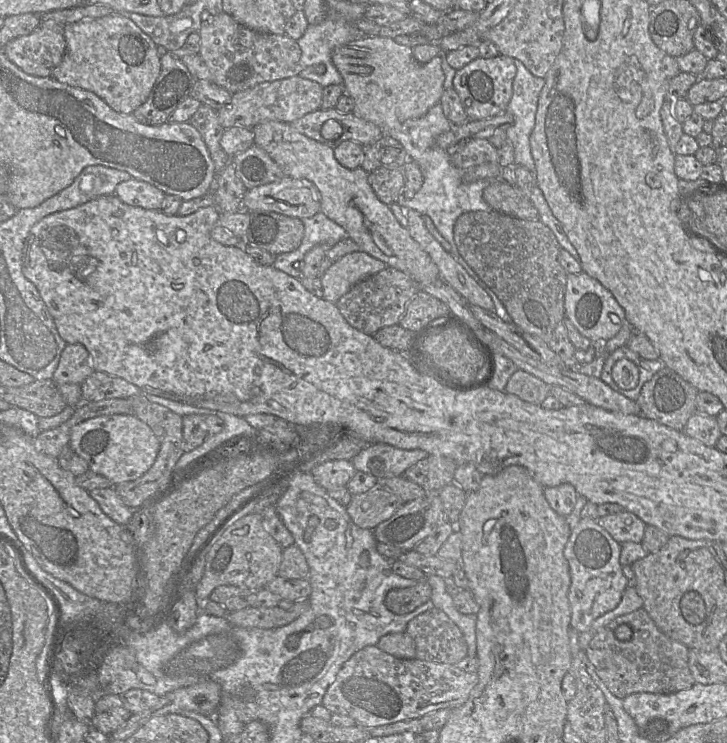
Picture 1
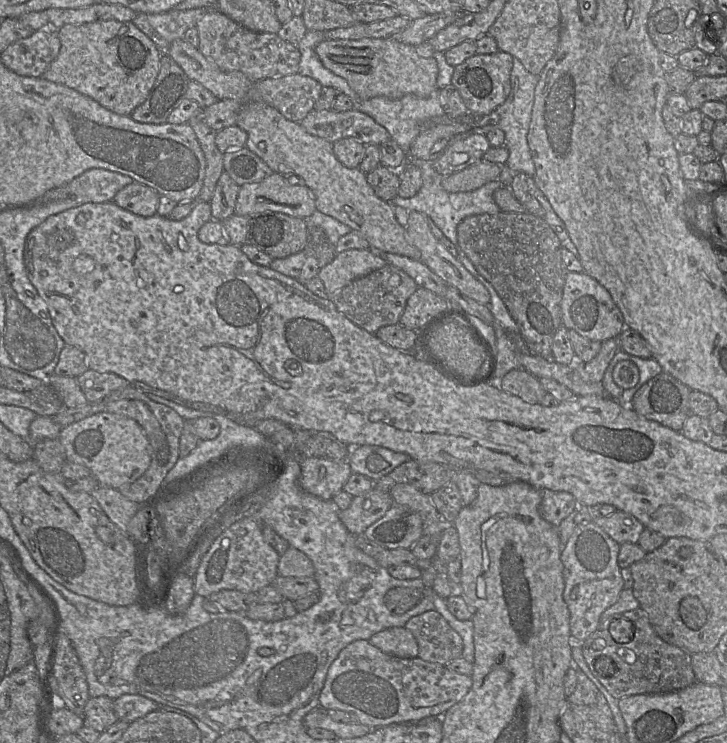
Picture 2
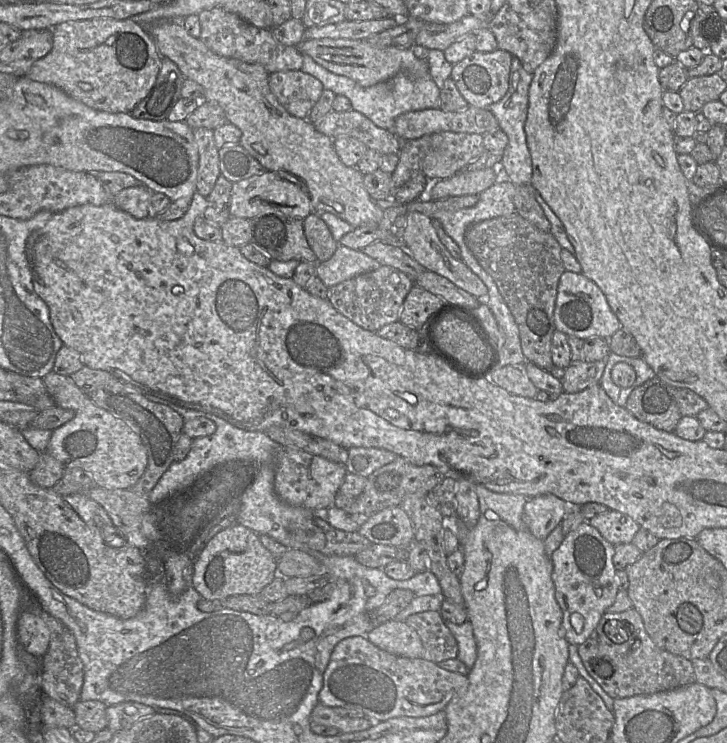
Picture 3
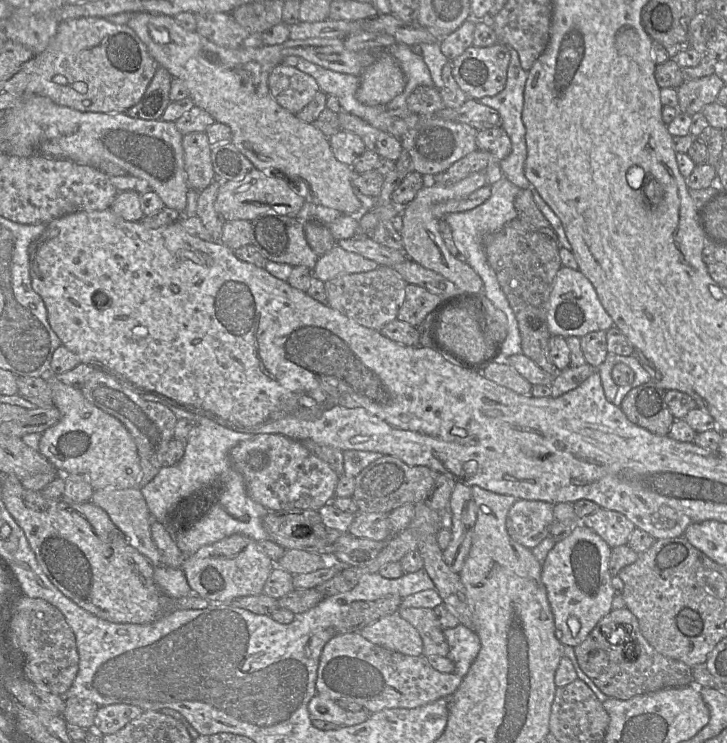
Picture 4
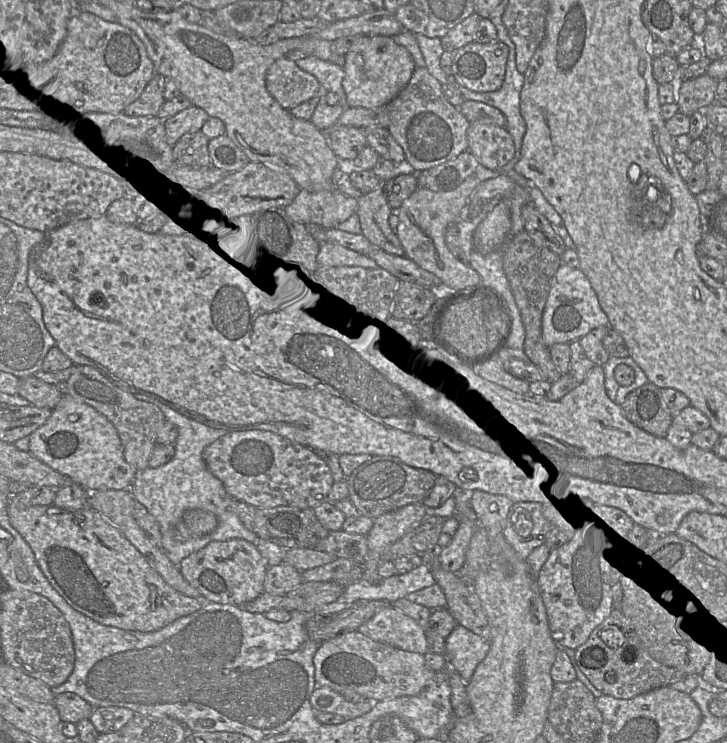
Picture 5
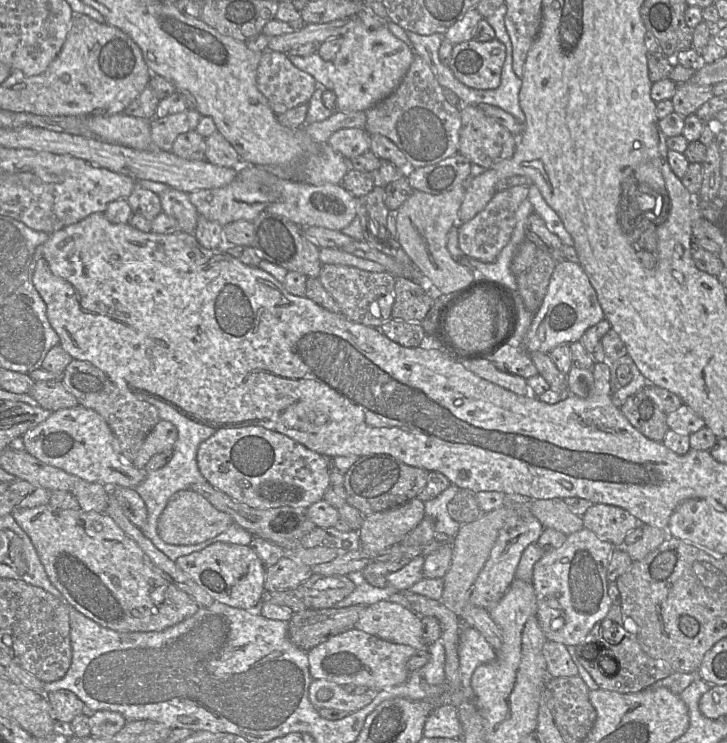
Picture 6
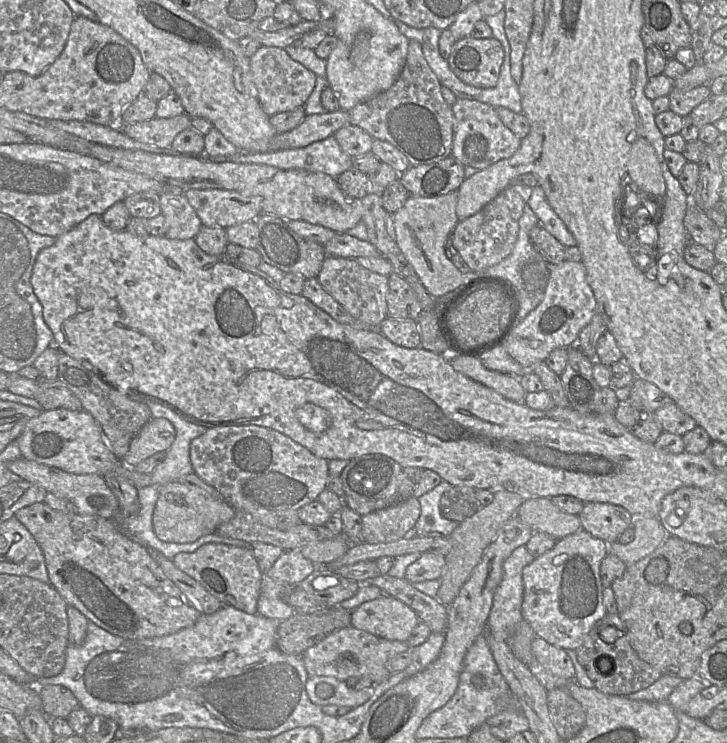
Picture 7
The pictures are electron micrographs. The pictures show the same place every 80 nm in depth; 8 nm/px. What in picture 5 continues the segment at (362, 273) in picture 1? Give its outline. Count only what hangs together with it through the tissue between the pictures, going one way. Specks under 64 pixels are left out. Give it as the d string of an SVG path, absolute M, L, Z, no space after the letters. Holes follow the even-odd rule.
M324 242L318 253L318 277L320 272L330 271L339 267L359 267L375 269L377 264L366 255L349 250L339 244Z

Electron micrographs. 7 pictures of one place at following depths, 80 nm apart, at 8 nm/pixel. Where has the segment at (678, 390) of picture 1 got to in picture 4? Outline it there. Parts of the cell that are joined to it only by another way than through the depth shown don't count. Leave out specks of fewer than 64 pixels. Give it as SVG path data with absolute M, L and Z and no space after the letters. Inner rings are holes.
M650 380L632 388L620 408L632 423L656 435L667 435L675 418L665 395L666 390Z

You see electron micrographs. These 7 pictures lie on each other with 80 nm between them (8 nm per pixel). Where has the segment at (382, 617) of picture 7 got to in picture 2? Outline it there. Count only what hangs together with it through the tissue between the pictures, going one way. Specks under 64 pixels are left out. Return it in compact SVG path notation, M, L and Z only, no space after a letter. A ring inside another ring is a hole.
M406 627L387 628L375 633L368 641L384 653L392 656L400 658L418 657L418 643Z

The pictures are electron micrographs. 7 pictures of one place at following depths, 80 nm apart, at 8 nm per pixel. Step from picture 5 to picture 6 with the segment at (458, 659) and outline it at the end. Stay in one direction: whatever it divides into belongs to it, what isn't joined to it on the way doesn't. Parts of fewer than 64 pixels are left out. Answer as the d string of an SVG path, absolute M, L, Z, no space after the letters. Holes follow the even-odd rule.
M463 626L459 632L459 674L465 696L474 701L471 678L474 670L495 659L496 652L475 628Z

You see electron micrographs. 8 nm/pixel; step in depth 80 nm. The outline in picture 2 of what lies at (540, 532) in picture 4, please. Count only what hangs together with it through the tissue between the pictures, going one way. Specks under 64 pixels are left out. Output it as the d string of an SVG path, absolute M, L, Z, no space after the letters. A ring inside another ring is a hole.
M539 490L542 496L542 501L539 506L540 515L556 527L577 507L577 500L567 491Z

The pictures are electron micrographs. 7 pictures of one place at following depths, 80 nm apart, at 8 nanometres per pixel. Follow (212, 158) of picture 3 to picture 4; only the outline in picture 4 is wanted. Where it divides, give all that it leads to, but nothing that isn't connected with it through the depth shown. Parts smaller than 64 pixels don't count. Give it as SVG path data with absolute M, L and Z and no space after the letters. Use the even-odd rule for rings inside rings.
M191 132L183 136L182 146L189 189L202 191L215 179L208 137L205 132Z

